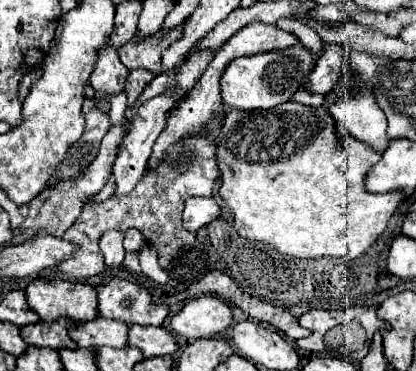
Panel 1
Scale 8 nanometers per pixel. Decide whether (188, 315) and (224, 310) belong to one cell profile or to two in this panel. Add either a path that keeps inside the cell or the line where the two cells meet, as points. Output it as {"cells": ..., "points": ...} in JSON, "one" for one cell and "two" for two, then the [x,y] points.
{"cells":"one","points":[[206,307]]}

